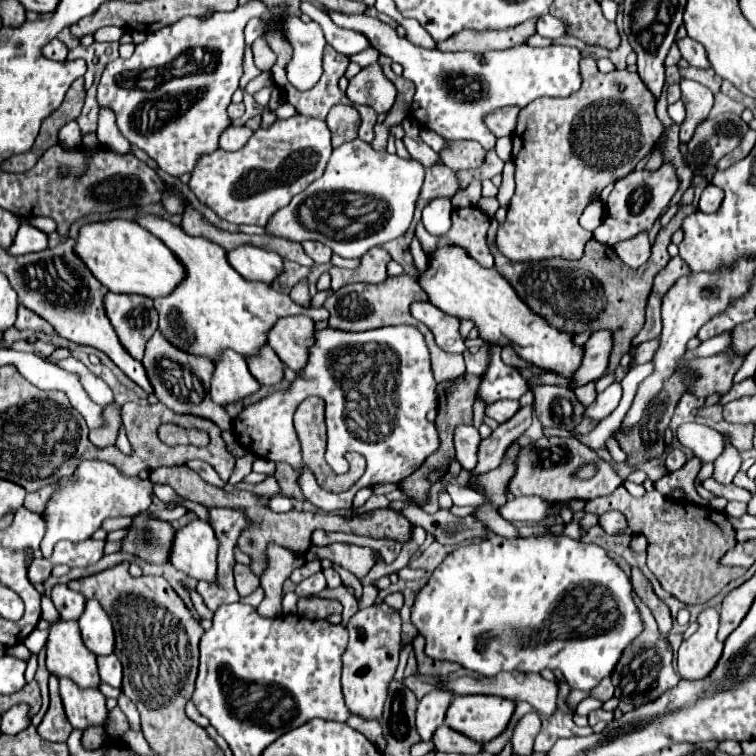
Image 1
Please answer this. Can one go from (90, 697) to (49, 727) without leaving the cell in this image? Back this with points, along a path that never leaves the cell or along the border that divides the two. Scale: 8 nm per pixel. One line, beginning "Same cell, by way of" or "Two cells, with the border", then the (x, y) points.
Two cells, with the border (59, 677), (60, 698), (62, 699), (62, 704), (64, 705), (65, 715), (67, 716), (68, 722), (73, 726), (73, 729)

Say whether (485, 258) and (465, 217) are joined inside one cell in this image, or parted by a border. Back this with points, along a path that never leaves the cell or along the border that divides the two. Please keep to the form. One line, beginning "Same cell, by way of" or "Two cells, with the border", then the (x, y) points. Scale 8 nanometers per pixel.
Same cell, by way of (481, 258)

